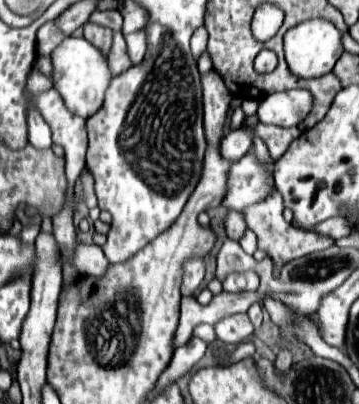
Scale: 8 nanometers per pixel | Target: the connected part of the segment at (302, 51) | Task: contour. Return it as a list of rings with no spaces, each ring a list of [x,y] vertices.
[[[315,18],[301,22],[287,30],[285,34],[285,58],[289,64],[289,70],[299,78],[319,78],[333,70],[337,58],[341,56],[341,32],[327,20]]]

